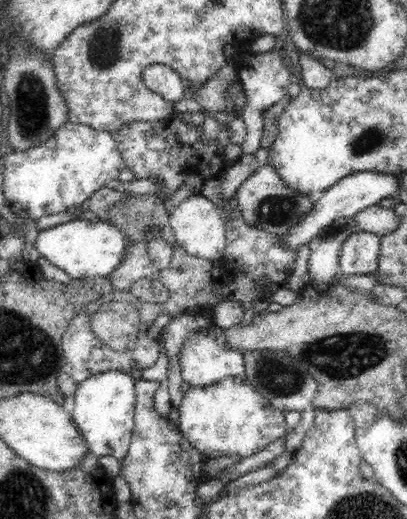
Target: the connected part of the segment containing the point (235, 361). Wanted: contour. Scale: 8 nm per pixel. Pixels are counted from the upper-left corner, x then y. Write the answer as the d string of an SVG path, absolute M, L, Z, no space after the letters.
M214 323L207 329L198 329L188 334L183 341L179 356L183 381L192 387L208 386L224 377L234 377L246 382L243 354L228 347L222 329Z

